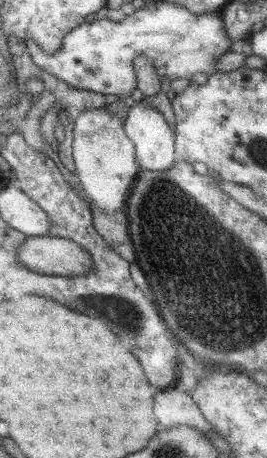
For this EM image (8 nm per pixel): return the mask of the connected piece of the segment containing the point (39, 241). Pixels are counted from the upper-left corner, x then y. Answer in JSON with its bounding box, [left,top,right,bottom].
[18,235,92,277]

